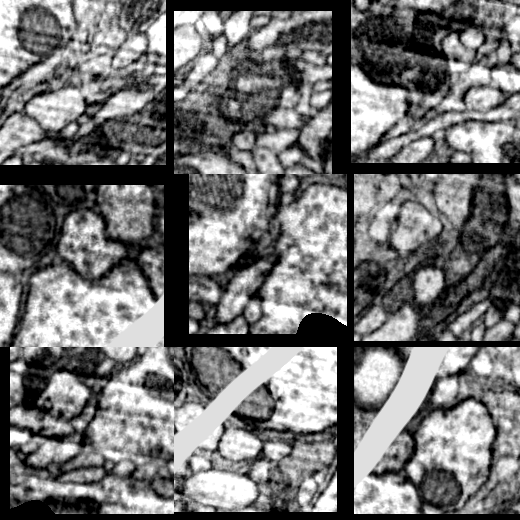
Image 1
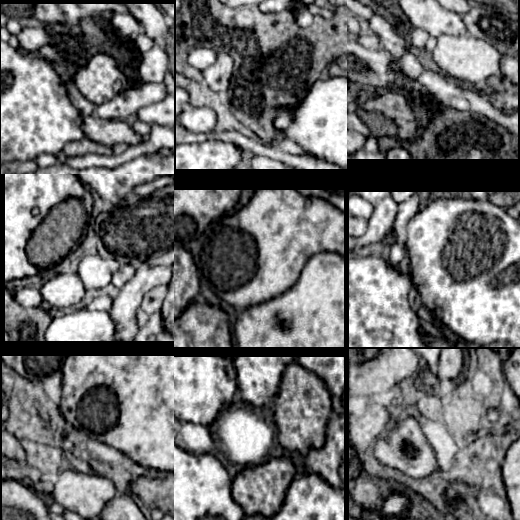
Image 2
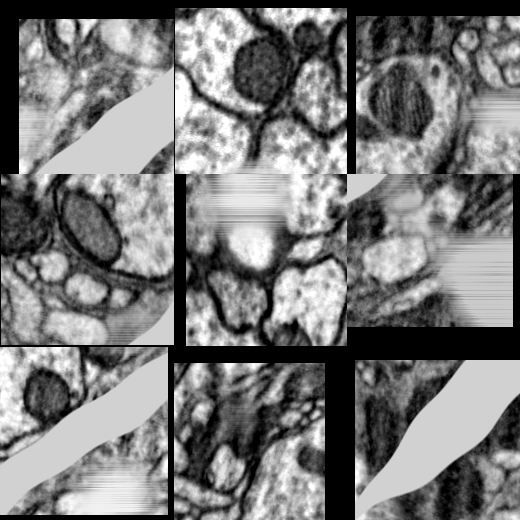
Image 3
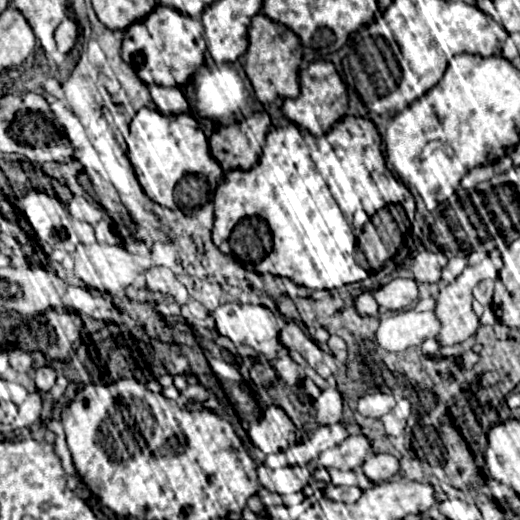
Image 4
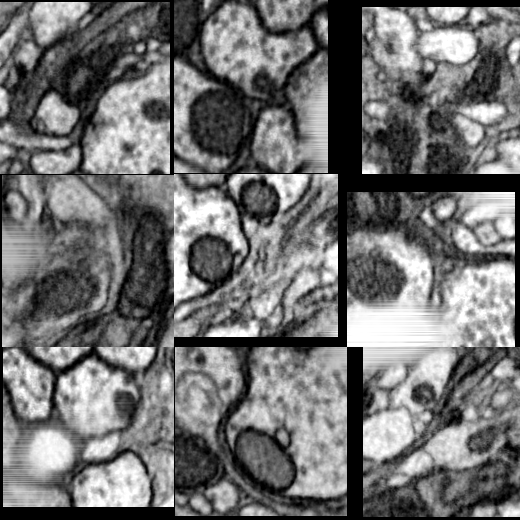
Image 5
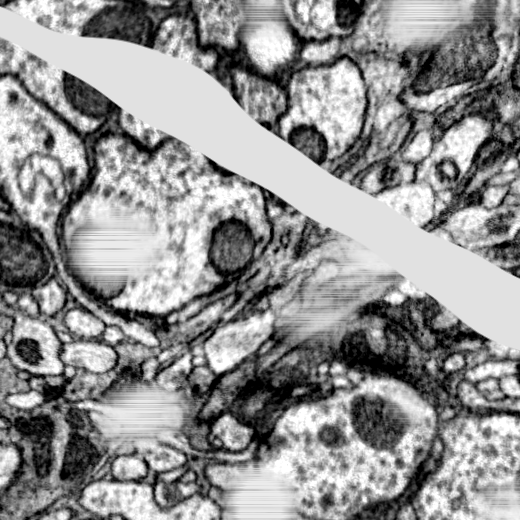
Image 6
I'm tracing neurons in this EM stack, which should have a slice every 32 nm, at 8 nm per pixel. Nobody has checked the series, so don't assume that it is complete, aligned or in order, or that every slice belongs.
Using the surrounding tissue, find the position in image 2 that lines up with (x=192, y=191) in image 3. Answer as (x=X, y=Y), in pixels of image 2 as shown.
(x=302, y=393)

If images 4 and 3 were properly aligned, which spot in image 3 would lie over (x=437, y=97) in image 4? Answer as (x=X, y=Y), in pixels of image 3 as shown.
(x=199, y=105)

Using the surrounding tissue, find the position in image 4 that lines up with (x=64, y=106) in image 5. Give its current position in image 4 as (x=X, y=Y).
(x=265, y=425)

